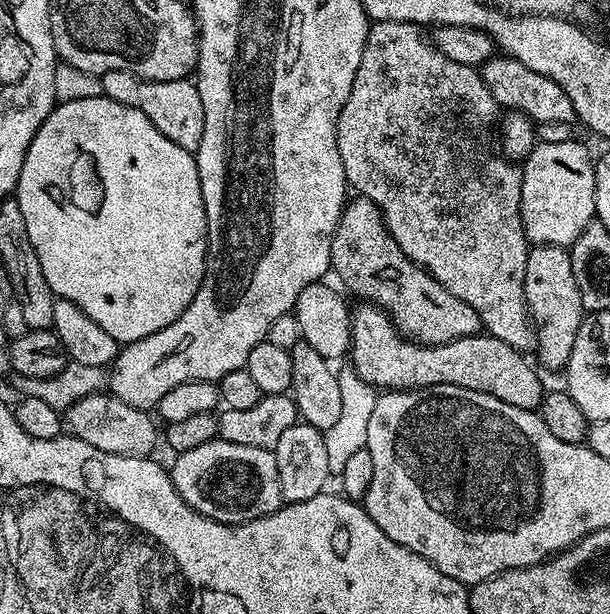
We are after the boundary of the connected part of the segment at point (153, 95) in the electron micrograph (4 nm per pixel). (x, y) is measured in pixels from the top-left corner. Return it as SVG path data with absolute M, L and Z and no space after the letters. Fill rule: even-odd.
M110 71L106 76L106 94L109 99L141 111L150 121L150 125L154 125L154 129L158 129L162 137L170 137L174 145L182 145L182 149L193 153L198 149L198 145L202 145L202 97L198 97L198 89L191 78L150 81L140 79L129 71Z

